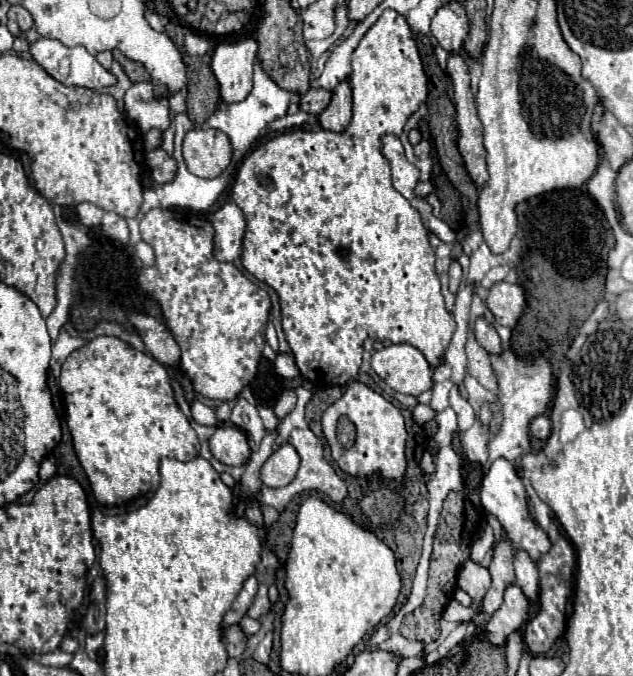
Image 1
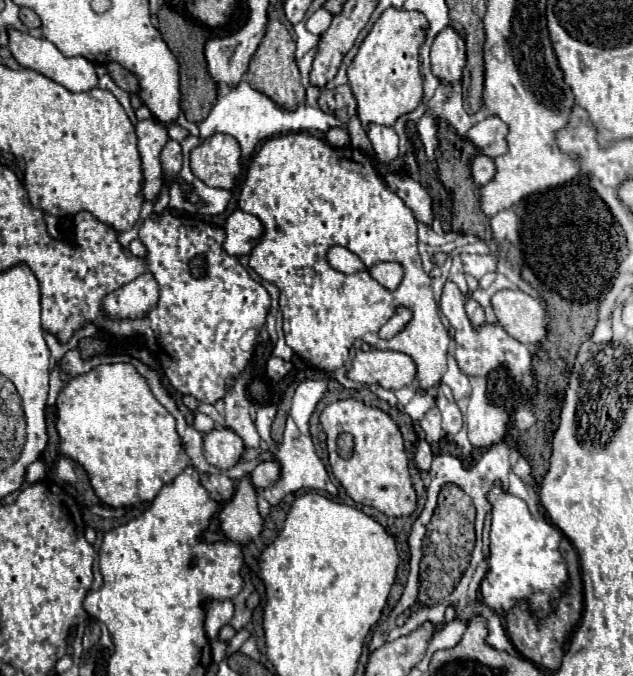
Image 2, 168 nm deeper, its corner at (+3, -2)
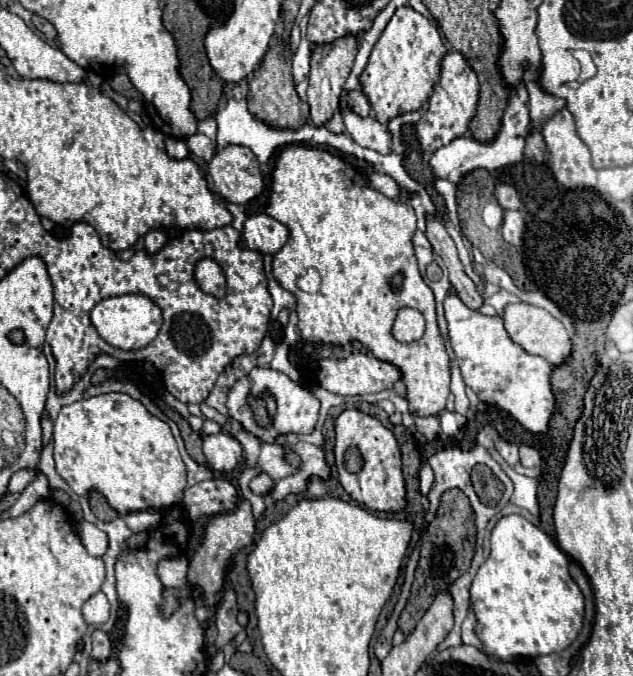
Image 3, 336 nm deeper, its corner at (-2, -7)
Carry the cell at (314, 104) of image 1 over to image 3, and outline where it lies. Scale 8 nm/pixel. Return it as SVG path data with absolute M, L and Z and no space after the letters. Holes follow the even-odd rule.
M353 90L345 91L340 98L340 107L349 107L355 113L359 113L361 117L367 117L371 107L369 107L369 99L363 91Z

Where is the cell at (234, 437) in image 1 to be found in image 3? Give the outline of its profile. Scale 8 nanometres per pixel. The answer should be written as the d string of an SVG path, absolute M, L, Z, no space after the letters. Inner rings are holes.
M223 431L203 437L203 453L207 457L207 463L221 473L231 473L243 461L241 445L235 437Z

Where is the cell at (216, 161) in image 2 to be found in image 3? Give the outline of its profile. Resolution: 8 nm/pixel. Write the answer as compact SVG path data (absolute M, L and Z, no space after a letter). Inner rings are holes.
M229 145L215 153L207 165L213 191L229 203L245 205L259 197L265 187L257 157L249 147Z

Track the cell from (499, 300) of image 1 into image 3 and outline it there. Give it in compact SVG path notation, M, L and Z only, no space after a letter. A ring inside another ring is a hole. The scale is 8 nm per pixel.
M515 303L515 305L507 305L503 319L505 319L505 329L507 329L509 337L517 345L521 345L527 353L539 355L555 367L561 365L569 357L569 353L571 353L569 333L565 331L563 323L559 319L555 319L551 313L547 313L545 309L539 309L539 307L527 305L527 303Z

